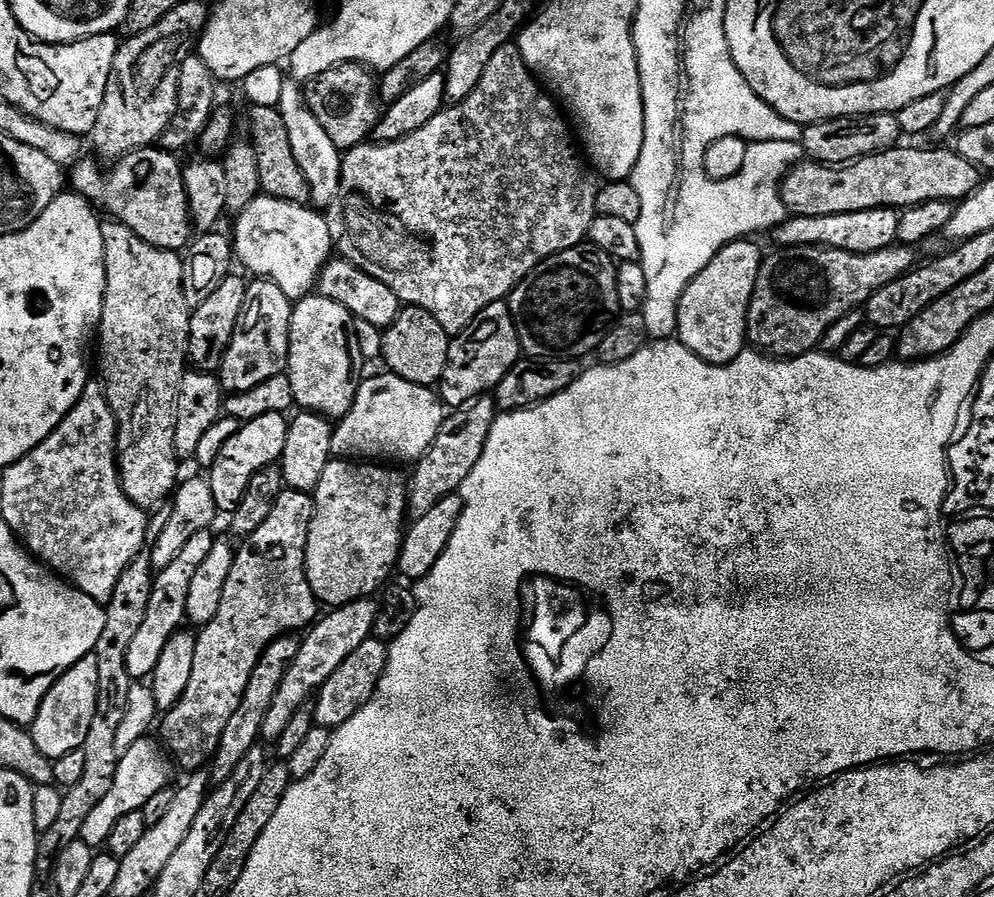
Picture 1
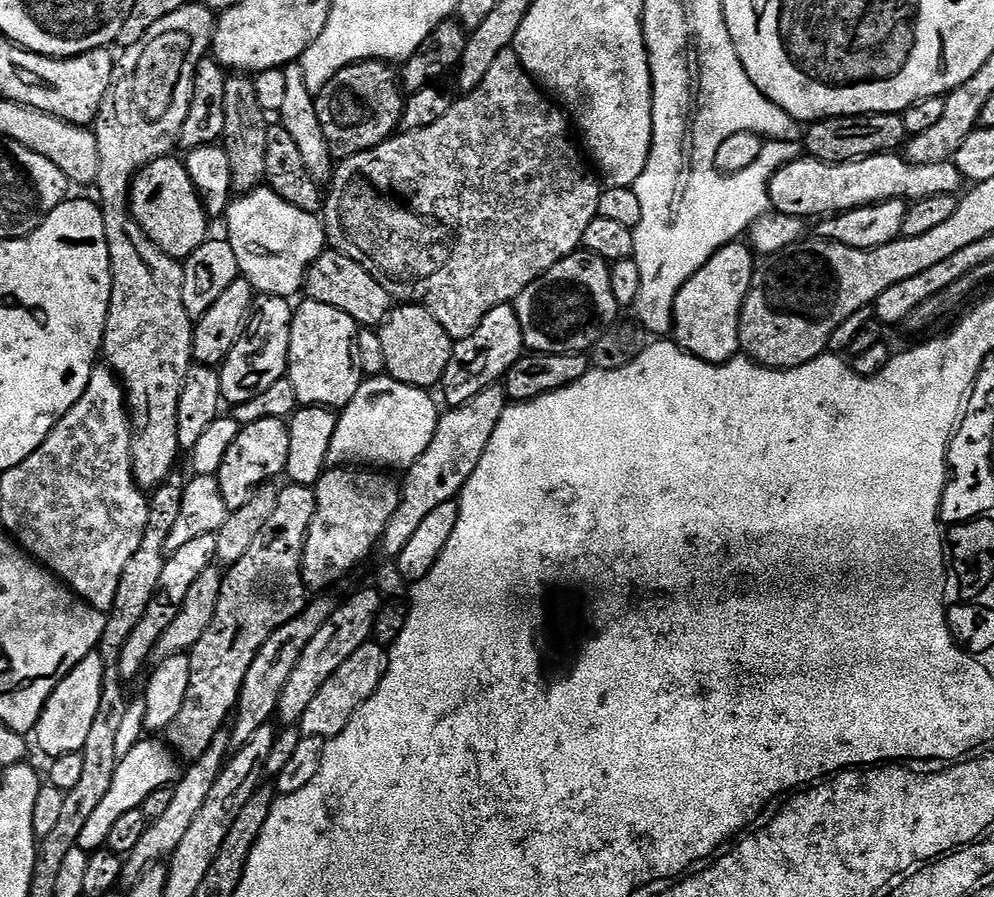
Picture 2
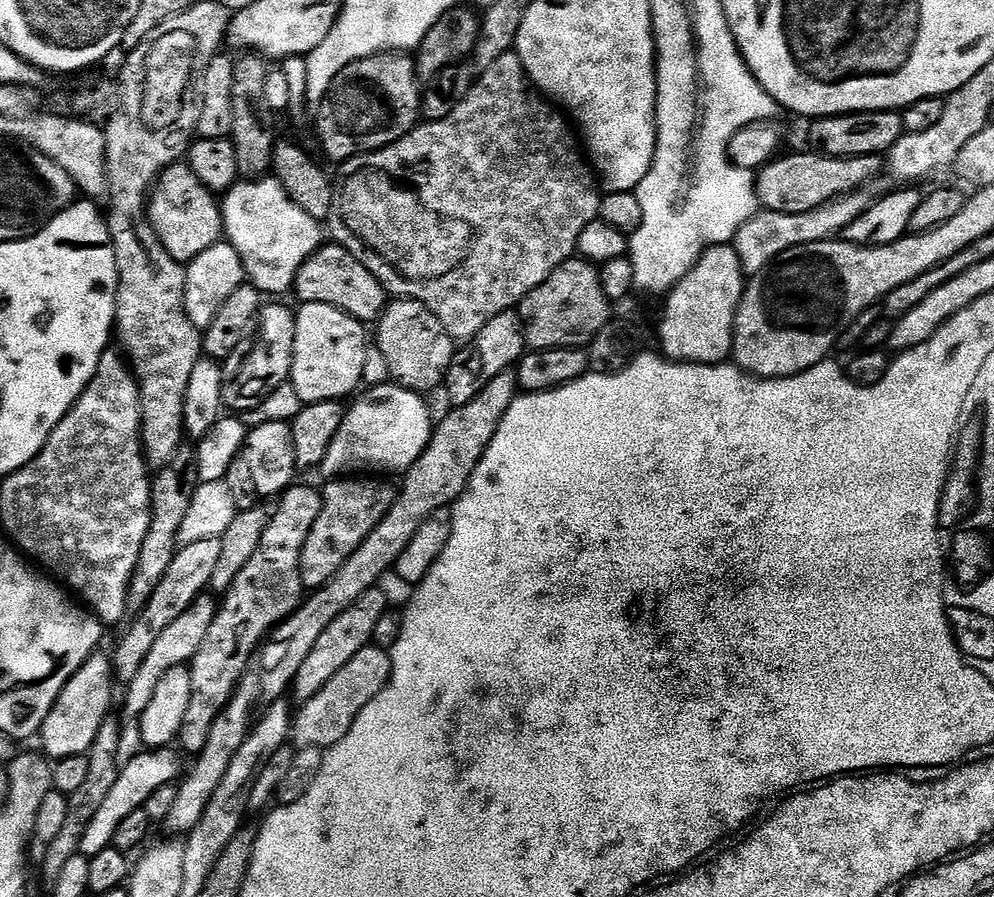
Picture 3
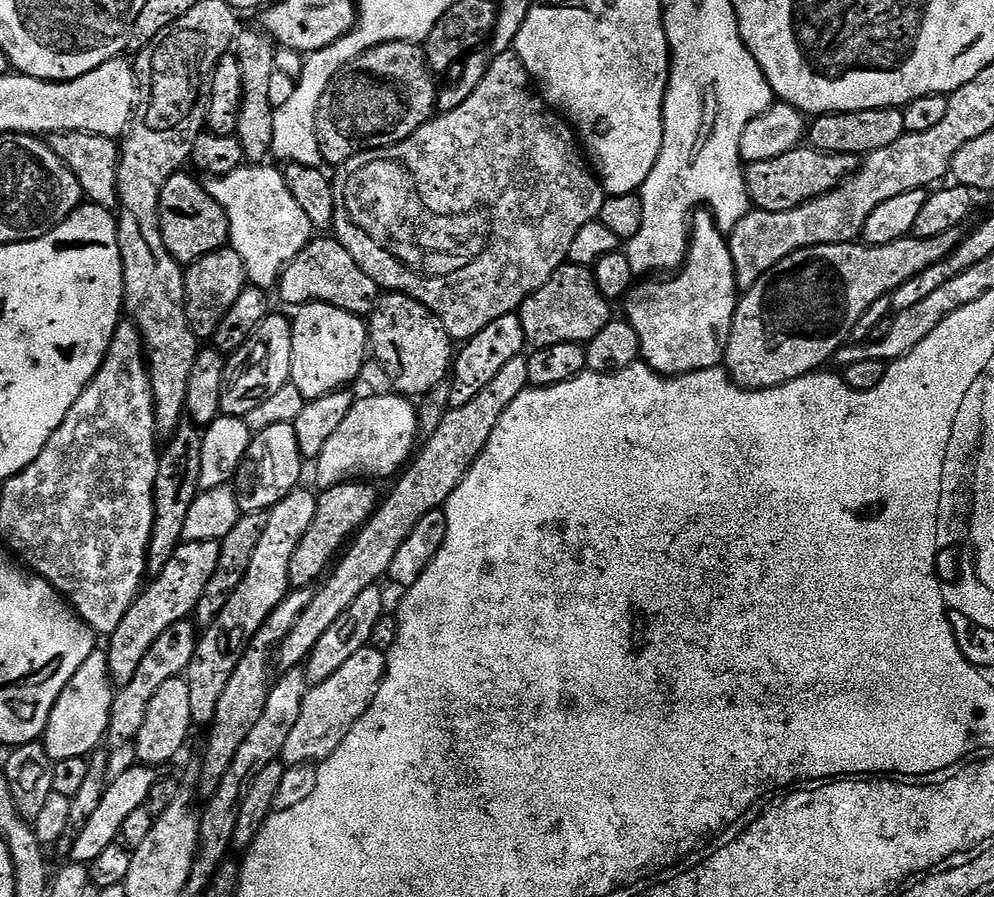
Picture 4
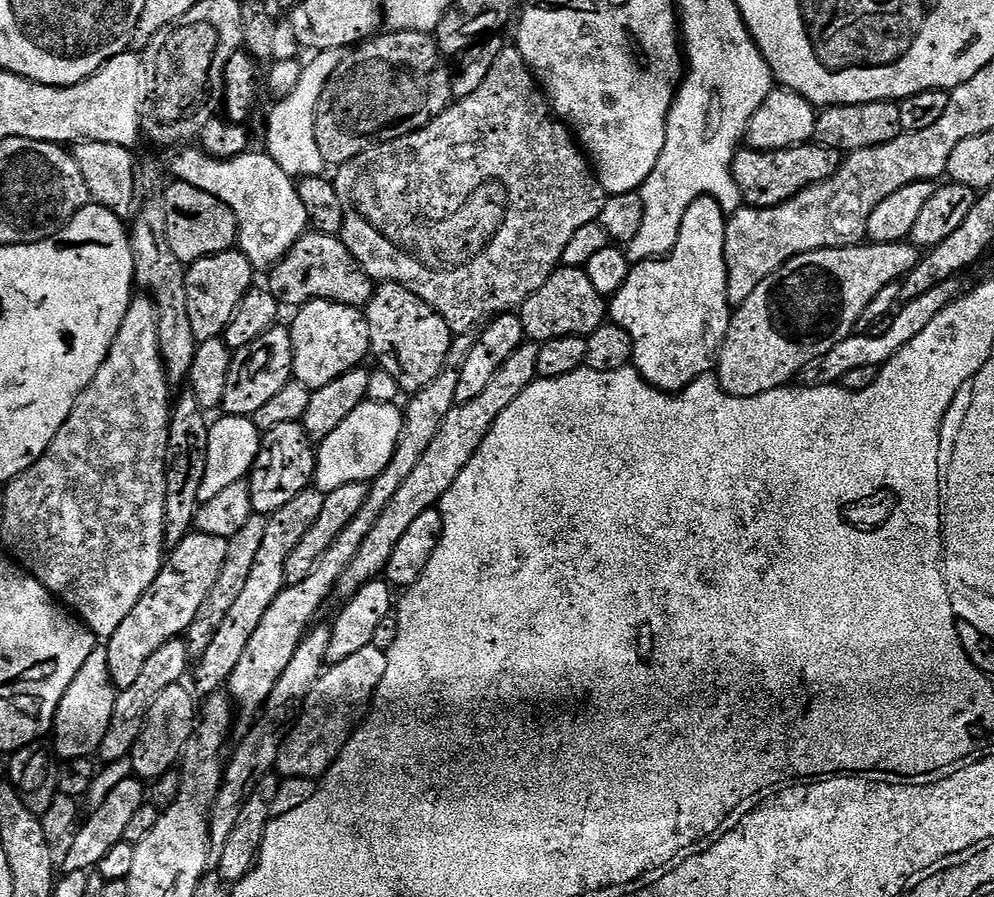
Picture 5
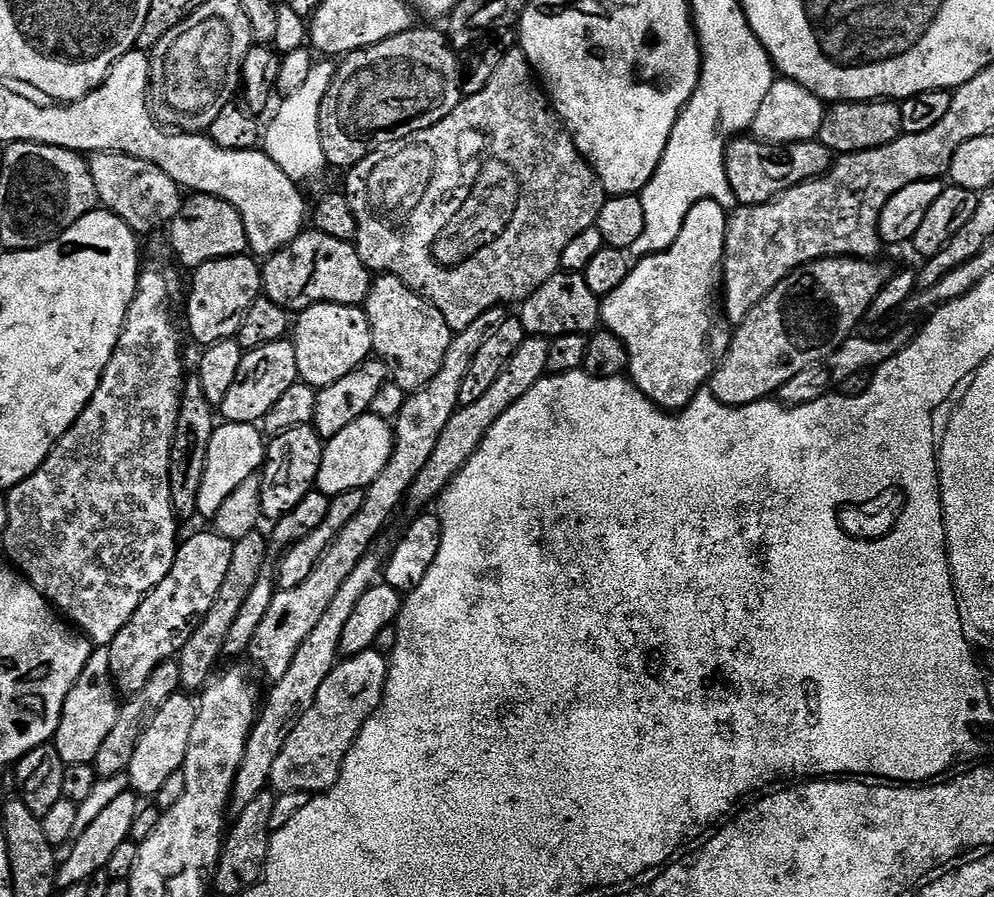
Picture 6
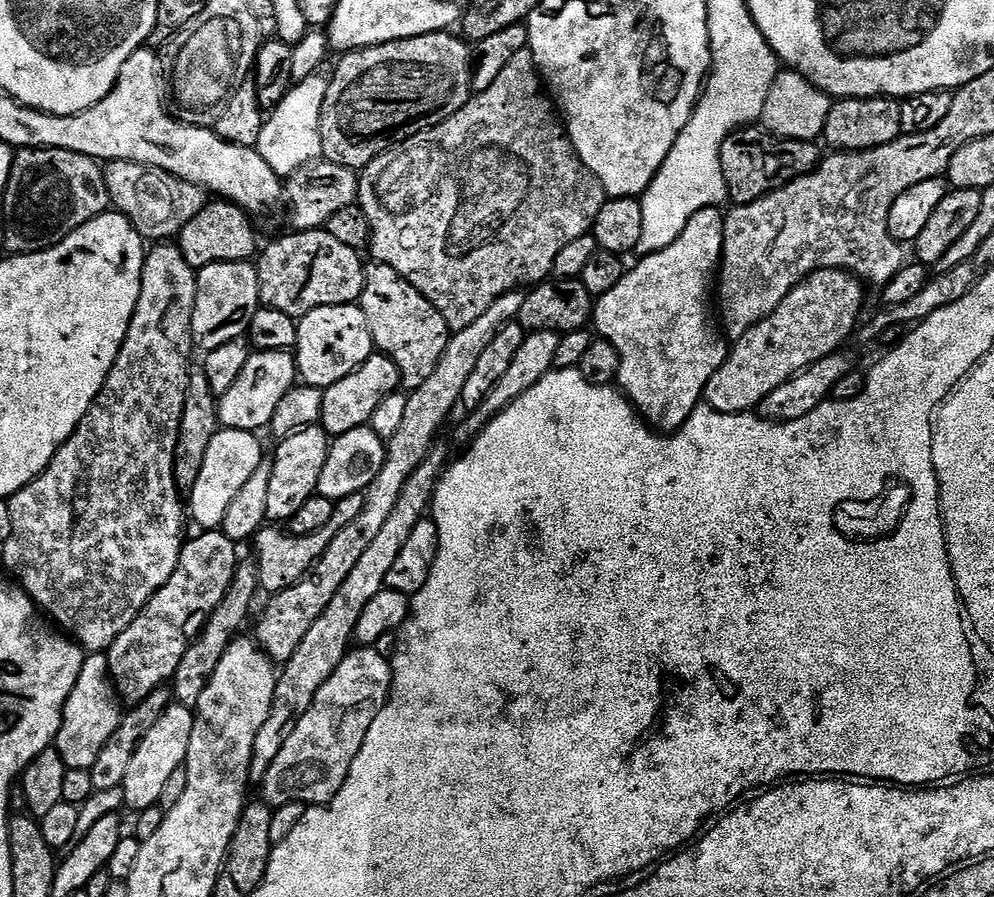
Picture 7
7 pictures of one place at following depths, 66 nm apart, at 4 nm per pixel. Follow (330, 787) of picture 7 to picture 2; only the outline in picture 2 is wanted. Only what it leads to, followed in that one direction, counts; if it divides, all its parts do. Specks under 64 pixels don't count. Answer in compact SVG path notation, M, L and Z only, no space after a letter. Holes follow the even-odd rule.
M375 642L358 646L358 650L354 650L354 654L350 654L350 658L346 658L346 662L342 662L342 666L338 666L330 678L326 678L326 686L318 690L314 702L310 702L306 714L302 714L298 725L301 733L304 736L317 736L324 741L342 734L342 730L350 726L350 718L354 718L354 714L358 714L360 707L378 690L388 669L388 654L389 649L385 645Z

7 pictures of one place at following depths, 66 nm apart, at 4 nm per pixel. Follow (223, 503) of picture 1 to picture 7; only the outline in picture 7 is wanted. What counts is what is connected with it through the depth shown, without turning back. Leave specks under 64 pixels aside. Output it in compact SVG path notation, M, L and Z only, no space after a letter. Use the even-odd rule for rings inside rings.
M319 424L303 428L283 437L270 457L270 491L266 494L266 514L272 522L287 522L306 506L311 496L317 495L318 477L322 475L322 466L326 466L330 437Z

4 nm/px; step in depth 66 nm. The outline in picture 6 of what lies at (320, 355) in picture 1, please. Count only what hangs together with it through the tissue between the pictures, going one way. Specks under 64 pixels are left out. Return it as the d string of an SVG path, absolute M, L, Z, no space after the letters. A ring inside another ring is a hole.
M315 304L299 313L294 320L294 343L299 379L317 390L346 378L373 355L368 315L354 304Z

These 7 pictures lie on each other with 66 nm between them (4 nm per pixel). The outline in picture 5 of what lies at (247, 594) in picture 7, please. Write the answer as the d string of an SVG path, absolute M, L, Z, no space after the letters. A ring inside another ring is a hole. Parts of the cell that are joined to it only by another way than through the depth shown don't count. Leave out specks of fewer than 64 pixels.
M254 514L248 519L248 524L238 534L227 537L228 549L226 550L226 562L214 590L210 590L210 598L202 602L202 610L198 610L198 618L190 622L186 633L188 641L188 655L192 658L199 658L206 654L206 648L210 642L214 642L214 634L222 627L222 622L226 622L226 616L234 607L234 602L238 602L242 590L246 587L246 582L250 579L250 570L254 567L254 562L258 559L258 550L262 547L262 538L266 538L266 526L268 525L265 517Z

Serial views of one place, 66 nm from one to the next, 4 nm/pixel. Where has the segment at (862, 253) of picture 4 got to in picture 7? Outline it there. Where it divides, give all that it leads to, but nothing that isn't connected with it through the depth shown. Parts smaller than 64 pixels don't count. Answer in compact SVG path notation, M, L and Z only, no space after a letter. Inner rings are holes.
M820 268L795 284L776 309L731 345L728 361L706 382L702 400L713 412L752 412L782 382L814 362L845 347L844 339L858 328L865 285L851 272Z

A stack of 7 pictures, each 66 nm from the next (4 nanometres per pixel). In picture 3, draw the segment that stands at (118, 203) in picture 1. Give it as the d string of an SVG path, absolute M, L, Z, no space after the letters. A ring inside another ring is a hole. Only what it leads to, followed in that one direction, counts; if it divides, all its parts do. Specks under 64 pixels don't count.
M184 162L170 165L152 185L148 198L148 221L154 226L165 250L181 262L198 258L202 250L210 250L210 246L221 243L224 236L221 201Z

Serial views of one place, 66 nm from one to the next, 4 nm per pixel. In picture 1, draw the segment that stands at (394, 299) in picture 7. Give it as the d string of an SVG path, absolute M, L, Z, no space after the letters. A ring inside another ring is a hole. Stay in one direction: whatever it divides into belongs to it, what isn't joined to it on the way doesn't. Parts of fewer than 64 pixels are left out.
M401 307L398 318L390 327L383 329L384 355L383 363L388 363L387 371L398 378L406 378L406 382L414 382L423 388L439 385L444 377L448 351L452 345L449 329L421 308Z

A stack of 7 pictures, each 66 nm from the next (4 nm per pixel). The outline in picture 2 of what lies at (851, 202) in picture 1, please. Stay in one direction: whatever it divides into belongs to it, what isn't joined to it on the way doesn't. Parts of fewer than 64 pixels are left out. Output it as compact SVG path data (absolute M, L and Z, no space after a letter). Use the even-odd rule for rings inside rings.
M884 152L881 156L831 164L804 154L782 166L770 178L769 198L772 208L781 216L831 218L855 208L880 204L884 200L915 202L938 194L956 194L961 191L960 184L962 177L952 160L913 164L903 155Z

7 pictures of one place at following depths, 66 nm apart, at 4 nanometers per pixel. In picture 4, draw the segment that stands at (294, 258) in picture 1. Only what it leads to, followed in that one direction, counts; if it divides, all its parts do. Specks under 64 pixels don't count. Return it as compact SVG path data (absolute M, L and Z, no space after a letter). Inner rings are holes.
M245 166L207 181L206 187L228 216L230 247L242 258L255 287L275 289L284 267L313 239L314 229L302 206L294 202L283 171L278 167Z

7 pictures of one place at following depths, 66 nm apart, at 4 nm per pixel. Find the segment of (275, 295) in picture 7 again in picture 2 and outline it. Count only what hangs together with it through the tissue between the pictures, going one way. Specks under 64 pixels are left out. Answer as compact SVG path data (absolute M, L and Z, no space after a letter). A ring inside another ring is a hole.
M325 250L308 267L308 274L304 277L302 292L307 299L322 302L322 306L334 306L334 310L342 310L342 314L350 314L350 318L354 318L354 322L360 325L361 328L371 328L373 330L379 329L394 307L394 297L384 289L382 282L378 282L378 278L374 278L374 274L370 274L370 270L358 266L358 262L354 262L354 258L335 250Z

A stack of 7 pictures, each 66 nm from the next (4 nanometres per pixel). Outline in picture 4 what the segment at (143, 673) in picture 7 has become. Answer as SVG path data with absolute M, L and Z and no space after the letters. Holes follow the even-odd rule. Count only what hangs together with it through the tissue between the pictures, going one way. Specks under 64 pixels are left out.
M190 540L182 542L178 550L174 550L174 558L166 562L162 574L155 576L141 591L132 603L132 608L126 610L126 618L118 622L118 630L114 630L107 637L108 669L113 685L117 689L125 688L132 681L138 666L142 663L142 658L146 658L146 650L150 650L150 646L154 646L154 642L158 642L158 638L166 630L170 630L170 626L174 626L174 622L187 620L195 613L198 602L204 597L210 578L214 578L214 570L219 568L220 541L218 540L206 542Z

